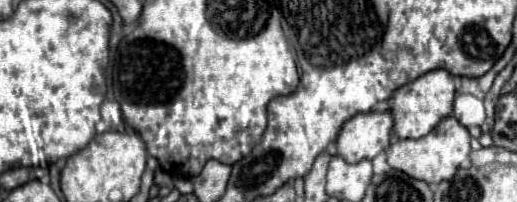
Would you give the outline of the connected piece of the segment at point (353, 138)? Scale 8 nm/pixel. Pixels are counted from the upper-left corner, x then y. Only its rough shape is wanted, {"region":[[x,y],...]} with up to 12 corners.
{"region":[[390,110],[356,114],[338,134],[338,156],[372,160],[390,146]]}

